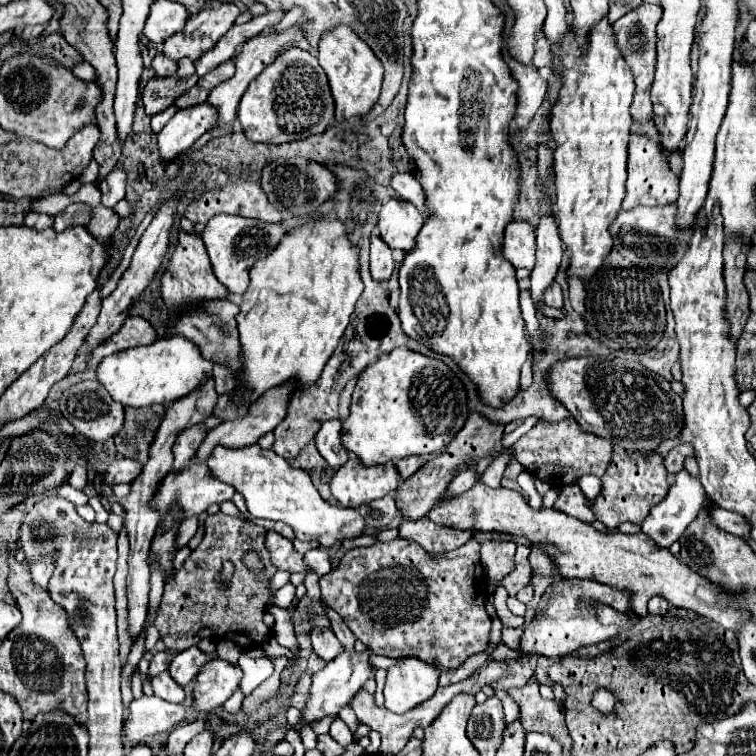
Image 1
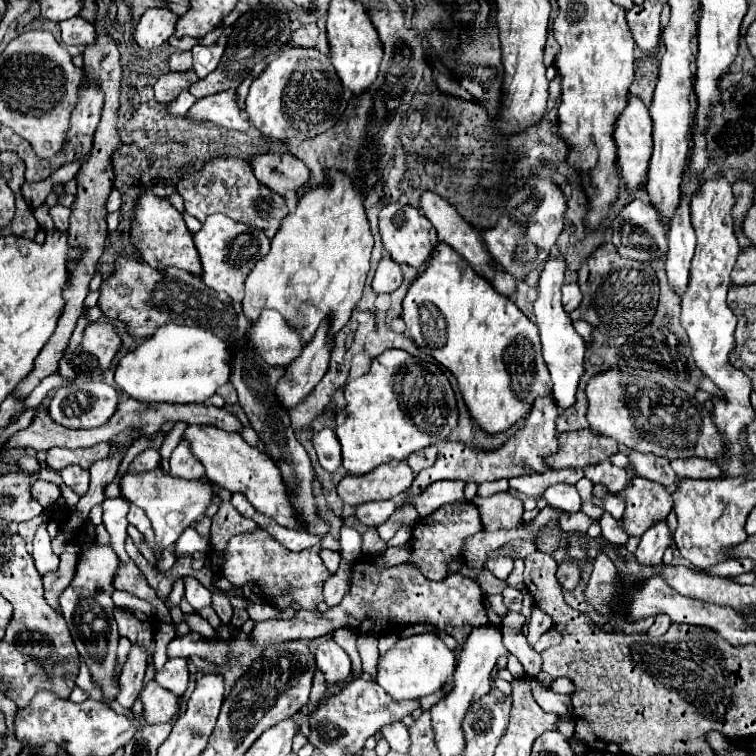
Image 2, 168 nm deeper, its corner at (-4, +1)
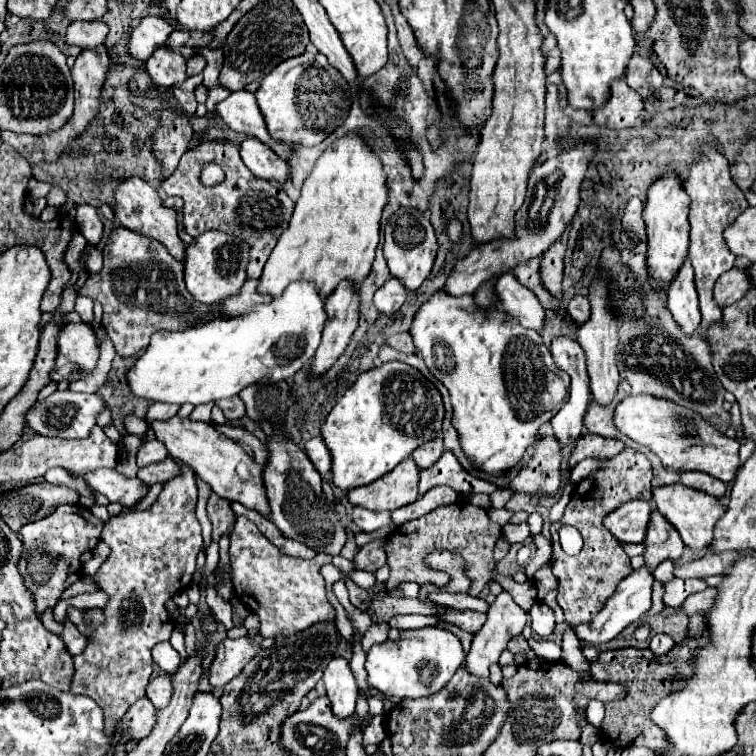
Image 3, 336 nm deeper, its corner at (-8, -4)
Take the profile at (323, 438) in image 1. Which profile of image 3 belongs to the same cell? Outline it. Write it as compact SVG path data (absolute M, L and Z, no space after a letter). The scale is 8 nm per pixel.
M320 436L310 438L310 440L304 444L304 452L306 452L306 456L310 458L310 462L316 466L316 470L320 472L322 480L330 480L330 478L332 478L332 472L330 472L332 458L328 458L328 448L324 446L324 440L322 440Z

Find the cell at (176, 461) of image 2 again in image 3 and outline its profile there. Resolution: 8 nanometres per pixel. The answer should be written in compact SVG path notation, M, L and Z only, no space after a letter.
M184 466L182 476L164 484L158 500L146 510L134 510L126 516L110 518L102 530L102 540L112 548L106 562L92 576L98 590L108 594L108 602L102 608L104 624L90 628L84 620L86 610L68 608L70 622L86 636L86 648L82 654L74 656L74 676L70 684L70 692L84 694L96 700L96 704L104 712L104 734L114 734L116 722L124 716L124 712L146 694L146 686L152 676L152 648L160 642L166 642L174 630L174 622L166 610L166 600L170 600L180 588L186 588L192 582L196 570L196 556L202 548L200 522L194 514L196 508L196 482L192 468Z

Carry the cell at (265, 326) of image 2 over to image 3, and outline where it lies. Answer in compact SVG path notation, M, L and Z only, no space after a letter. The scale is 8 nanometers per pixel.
M296 280L286 286L280 298L272 298L272 302L262 302L252 306L252 310L234 316L234 318L216 318L206 322L204 326L182 330L182 332L168 332L158 330L150 346L140 354L134 368L128 372L130 390L138 398L154 400L154 402L170 402L170 404L206 404L220 398L230 398L240 394L246 386L268 378L272 382L292 378L310 358L320 344L322 328L326 324L326 308L324 300L320 298L314 282Z

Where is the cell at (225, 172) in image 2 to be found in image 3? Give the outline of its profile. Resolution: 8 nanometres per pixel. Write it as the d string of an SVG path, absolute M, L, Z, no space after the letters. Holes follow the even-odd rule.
M206 140L194 150L188 150L180 158L180 166L176 174L162 184L166 194L180 196L184 200L184 230L192 238L206 230L222 230L244 240L250 246L250 262L248 262L248 276L260 278L262 268L276 246L280 234L288 228L288 222L294 212L294 202L288 198L284 188L276 182L264 180L254 176L242 162L238 146L232 142L222 140ZM204 162L216 162L226 172L226 180L220 186L206 188L200 186L200 170Z

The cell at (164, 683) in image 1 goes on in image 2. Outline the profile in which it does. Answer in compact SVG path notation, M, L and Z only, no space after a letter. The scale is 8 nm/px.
M154 679L146 683L140 699L144 701L144 713L148 717L148 723L168 723L180 707L180 697L158 685Z

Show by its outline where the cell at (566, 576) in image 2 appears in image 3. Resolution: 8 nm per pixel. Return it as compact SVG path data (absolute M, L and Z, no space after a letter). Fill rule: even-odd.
M624 448L618 456L604 460L596 472L592 472L588 478L580 480L574 486L572 500L566 506L564 518L558 524L552 524L552 572L558 578L558 604L564 610L564 618L568 624L578 626L580 622L588 622L600 606L612 596L620 580L624 580L630 572L630 558L622 550L622 546L612 538L612 534L604 526L604 518L614 512L618 506L622 506L628 500L650 500L652 488L652 466L650 460L636 452L634 448ZM560 524L568 524L580 530L584 538L584 548L578 556L564 554L560 542L558 542L558 530Z

